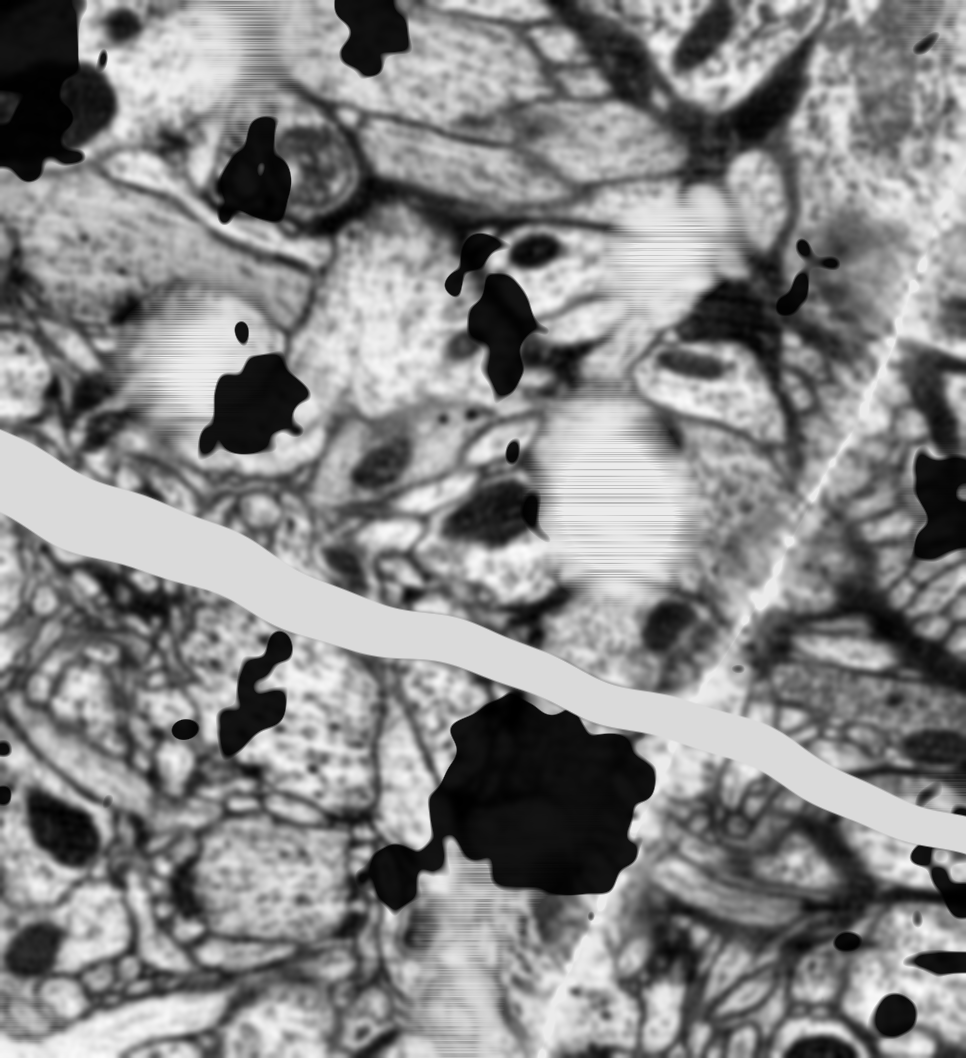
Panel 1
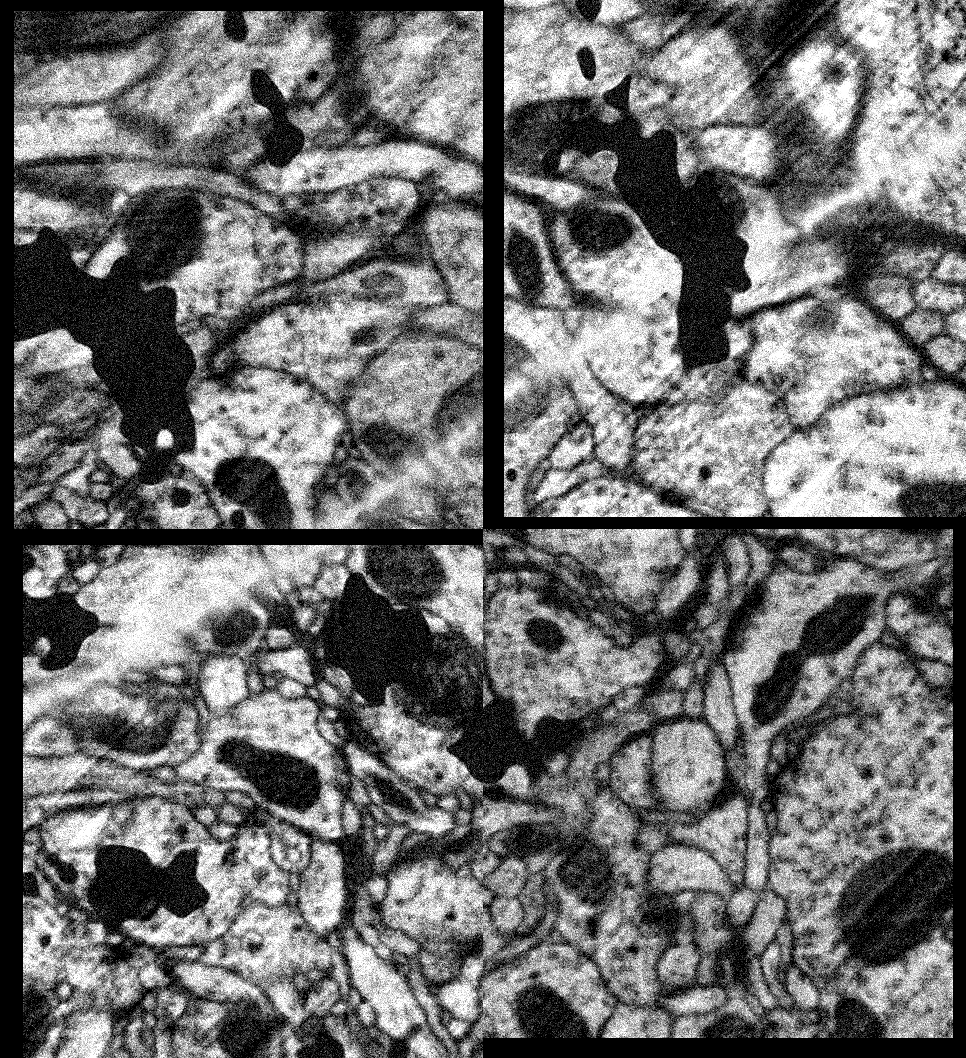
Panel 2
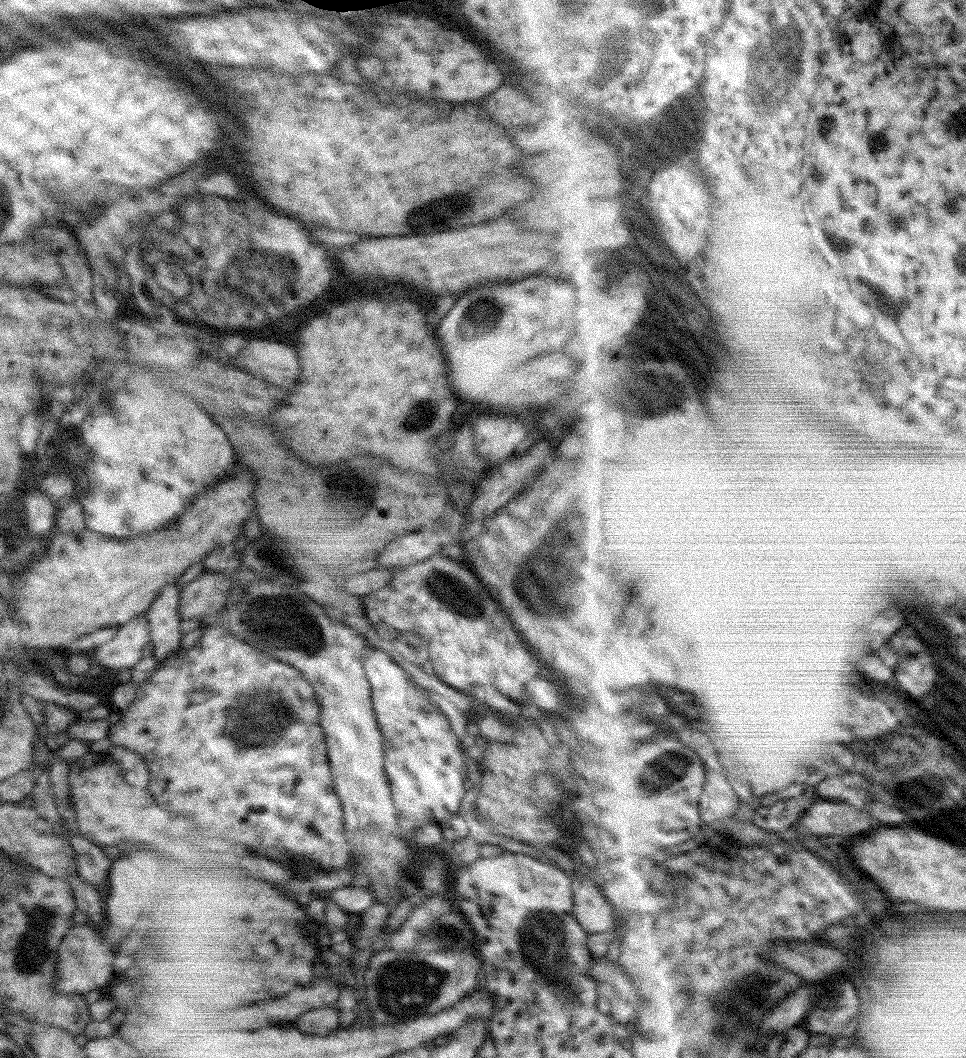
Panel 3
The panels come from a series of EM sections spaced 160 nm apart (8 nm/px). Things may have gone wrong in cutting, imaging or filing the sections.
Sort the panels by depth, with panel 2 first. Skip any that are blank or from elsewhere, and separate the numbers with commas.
2, 3, 1

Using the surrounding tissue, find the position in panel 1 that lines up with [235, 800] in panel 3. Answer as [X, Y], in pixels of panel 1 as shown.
[272, 753]

